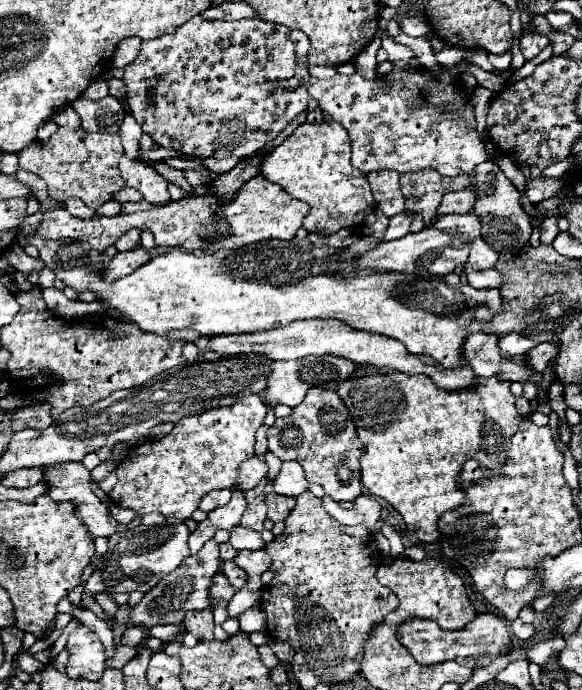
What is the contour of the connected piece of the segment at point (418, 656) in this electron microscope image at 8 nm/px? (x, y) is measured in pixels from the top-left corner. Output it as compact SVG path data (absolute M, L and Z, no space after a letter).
M493 613L477 615L471 623L467 623L461 631L443 631L433 621L423 619L411 619L399 627L397 639L405 643L405 647L411 651L417 663L421 665L435 665L445 661L457 661L459 665L479 669L489 665L493 659L503 655L503 649L511 643L507 623Z

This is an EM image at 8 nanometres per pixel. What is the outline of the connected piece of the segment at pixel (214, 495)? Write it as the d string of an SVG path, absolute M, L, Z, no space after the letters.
M223 489L223 491L209 491L209 495L205 495L205 497L201 499L199 509L205 511L205 513L209 513L209 511L213 511L213 509L225 505L229 499L231 499L231 491L229 491L229 489Z

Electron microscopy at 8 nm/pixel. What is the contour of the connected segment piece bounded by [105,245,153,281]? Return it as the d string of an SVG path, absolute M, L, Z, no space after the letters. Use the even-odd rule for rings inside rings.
M137 245L135 249L131 251L123 251L123 253L117 253L105 267L105 277L109 281L115 281L119 277L125 277L129 275L131 271L135 271L137 267L141 267L143 263L147 263L151 259L151 251L147 251L145 247Z

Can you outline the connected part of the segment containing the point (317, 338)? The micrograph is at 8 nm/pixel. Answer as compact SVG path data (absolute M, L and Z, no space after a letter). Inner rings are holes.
M309 319L309 321L295 321L289 327L273 329L273 331L257 331L257 333L235 333L235 335L215 335L209 343L211 351L223 353L223 355L237 355L237 353L261 353L267 355L273 361L289 361L289 359L301 359L307 355L337 355L345 357L357 365L371 363L373 367L389 367L397 369L407 375L425 373L433 379L433 383L445 391L461 391L475 385L477 375L473 375L471 367L463 369L445 369L441 363L433 363L429 355L413 355L405 351L403 343L397 343L397 339L389 339L385 335L373 335L367 331L353 331L351 327L345 327L345 323L337 323L337 319Z

